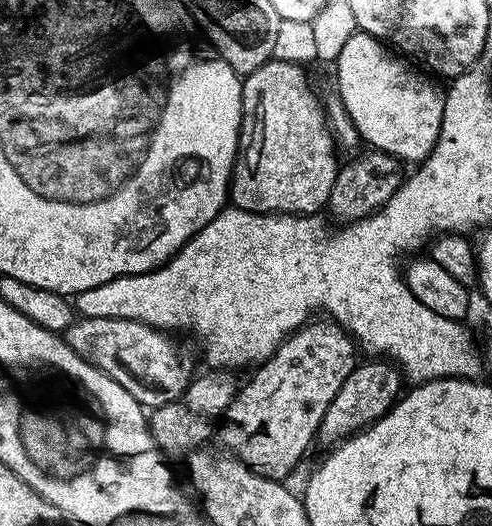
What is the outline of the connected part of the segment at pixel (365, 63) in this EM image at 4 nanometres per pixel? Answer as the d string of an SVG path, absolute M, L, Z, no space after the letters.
M358 30L341 46L341 54L333 61L339 83L337 95L349 118L353 118L360 141L376 152L388 152L400 162L421 162L441 134L444 93L435 89L434 79L426 80L418 67L410 66L415 67L383 41Z

